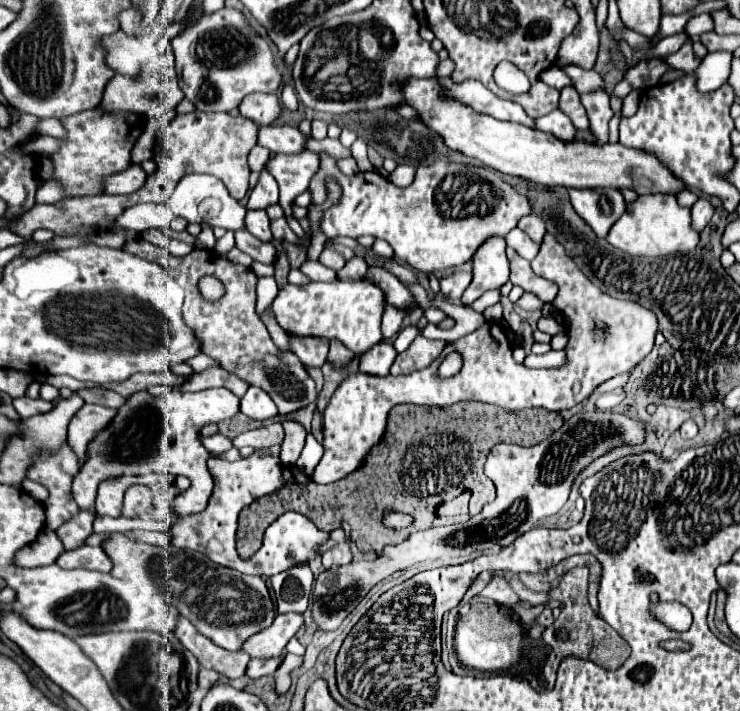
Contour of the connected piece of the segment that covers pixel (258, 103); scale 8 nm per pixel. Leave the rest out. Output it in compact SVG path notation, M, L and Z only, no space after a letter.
M247 94L247 98L243 98L243 102L239 104L239 112L243 118L265 126L277 120L281 112L281 102L275 94Z

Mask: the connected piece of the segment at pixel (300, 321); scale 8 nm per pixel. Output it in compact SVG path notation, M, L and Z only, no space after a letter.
M341 280L335 282L311 282L307 286L287 284L279 290L273 312L279 326L297 336L321 336L339 338L351 352L367 352L381 340L381 314L385 296L383 292L365 280Z

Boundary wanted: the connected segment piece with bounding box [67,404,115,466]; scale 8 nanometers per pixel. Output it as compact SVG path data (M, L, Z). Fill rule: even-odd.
M83 404L69 422L67 444L75 450L79 466L85 464L87 442L95 436L95 432L103 430L115 416L115 410L99 406L99 404Z

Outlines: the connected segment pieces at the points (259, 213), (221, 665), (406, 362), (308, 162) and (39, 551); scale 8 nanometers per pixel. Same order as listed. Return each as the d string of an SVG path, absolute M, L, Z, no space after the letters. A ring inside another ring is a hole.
M247 210L245 216L245 230L249 230L253 236L257 236L263 242L269 242L271 230L269 230L269 218L265 210Z
M181 614L177 618L175 636L187 650L191 650L191 654L195 654L197 662L203 668L215 670L227 678L239 678L245 674L245 668L249 662L249 656L245 652L227 652L219 648L209 638L199 634L187 618L181 618Z
M419 334L415 342L411 342L411 346L395 358L391 366L391 374L399 376L427 368L443 352L443 346L447 346L445 340L429 340Z
M303 152L303 154L275 154L267 162L269 172L275 176L281 198L279 204L287 216L291 216L291 202L309 188L315 170L319 170L319 152Z
M41 530L39 536L35 538L35 542L27 544L25 548L21 548L15 556L15 562L25 564L27 568L33 566L47 566L53 564L57 560L57 556L63 552L63 544L57 538L57 534L53 530Z

